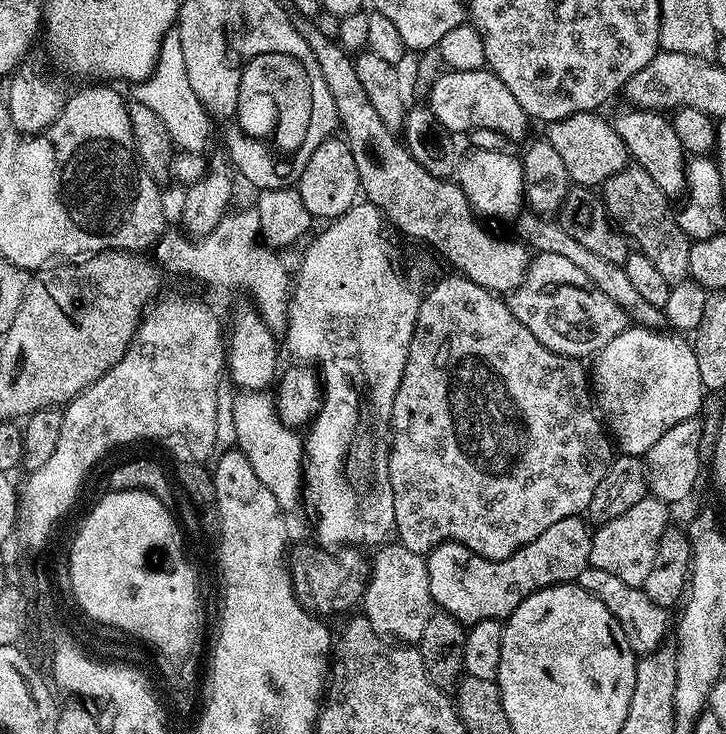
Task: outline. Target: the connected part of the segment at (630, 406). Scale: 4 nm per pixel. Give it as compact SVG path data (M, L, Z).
M629 326L618 338L611 340L595 357L596 369L590 372L590 388L594 393L594 404L614 441L623 455L643 457L670 430L686 418L701 411L706 397L702 375L698 370L698 358L693 345L684 341L680 334L668 330Z

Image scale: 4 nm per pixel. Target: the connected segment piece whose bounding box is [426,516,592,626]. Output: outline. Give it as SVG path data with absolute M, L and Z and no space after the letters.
M580 516L562 518L562 522L554 522L554 526L550 526L550 530L542 530L542 534L538 534L538 538L534 538L534 542L530 542L524 548L519 548L505 560L482 558L478 554L474 554L474 550L461 544L451 542L437 544L426 556L433 605L441 612L449 612L455 620L465 626L471 626L483 620L503 621L536 589L579 581L582 570L590 567L588 559L591 545L592 532L589 525Z

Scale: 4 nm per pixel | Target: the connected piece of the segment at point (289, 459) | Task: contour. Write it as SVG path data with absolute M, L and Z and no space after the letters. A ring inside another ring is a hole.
M244 390L232 404L232 428L236 431L235 447L254 466L254 474L278 498L280 507L291 510L296 499L302 496L302 469L304 467L304 442L301 433L289 428L278 418L276 401L267 391Z

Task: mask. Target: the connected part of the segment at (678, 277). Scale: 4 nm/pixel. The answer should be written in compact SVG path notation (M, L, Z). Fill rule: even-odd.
M629 166L614 174L602 186L602 199L607 208L609 217L614 221L629 241L666 277L668 284L677 284L689 279L690 250L693 241L680 229L671 208L670 198L662 190L646 170L638 166Z

